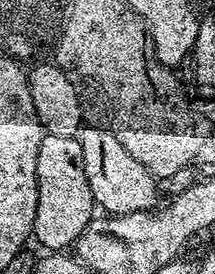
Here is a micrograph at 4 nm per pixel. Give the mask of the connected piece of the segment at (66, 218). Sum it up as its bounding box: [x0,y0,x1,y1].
[32,134,95,253]

